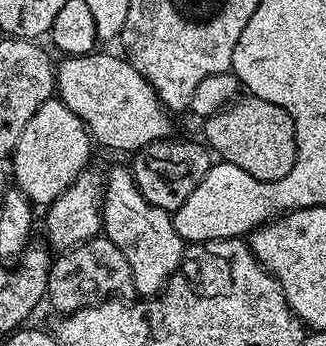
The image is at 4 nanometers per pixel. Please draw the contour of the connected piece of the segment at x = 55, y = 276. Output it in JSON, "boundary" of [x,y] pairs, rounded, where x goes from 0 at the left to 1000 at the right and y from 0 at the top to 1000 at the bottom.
{"boundary":[[[322,676],[288,682],[163,743],[147,792],[141,867],[178,908],[212,908],[270,890],[279,879],[328,861],[374,861],[390,853],[383,844],[411,844],[393,746],[368,734],[362,714]]]}

